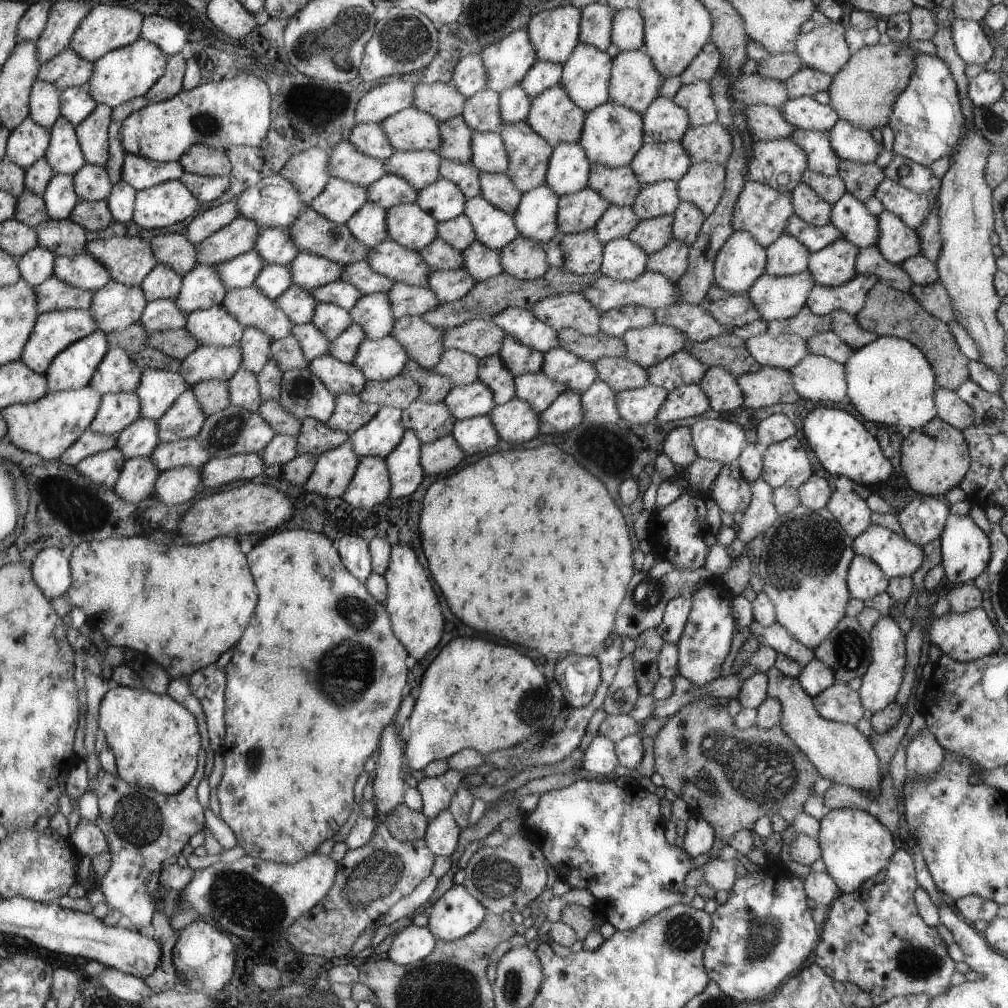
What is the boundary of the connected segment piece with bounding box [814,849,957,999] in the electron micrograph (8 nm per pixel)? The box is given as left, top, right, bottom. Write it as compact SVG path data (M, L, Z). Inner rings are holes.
M896 850L885 867L884 882L870 890L841 893L825 908L825 921L820 928L818 945L814 950L814 960L833 982L851 982L862 991L887 999L896 996L926 994L929 998L940 996L952 988L951 978L956 972L955 964L948 953L948 946L936 927L928 926L918 914L914 899L918 890L915 863L906 850Z

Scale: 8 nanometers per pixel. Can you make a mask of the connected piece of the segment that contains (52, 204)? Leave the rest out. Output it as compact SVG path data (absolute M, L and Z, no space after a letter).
M55 174L48 182L43 195L51 220L65 220L72 213L74 206L79 202L74 186L74 176Z

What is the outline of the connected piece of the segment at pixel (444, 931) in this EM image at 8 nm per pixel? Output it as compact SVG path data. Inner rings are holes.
M454 885L429 908L427 928L436 940L454 941L479 928L487 910L463 885Z

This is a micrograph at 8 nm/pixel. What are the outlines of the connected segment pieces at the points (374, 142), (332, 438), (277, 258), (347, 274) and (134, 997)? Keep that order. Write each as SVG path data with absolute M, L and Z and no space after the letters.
M362 122L355 126L348 140L358 152L364 152L364 156L386 161L395 151L386 138L386 132L382 130L382 123Z
M304 418L303 426L298 436L298 455L310 454L319 457L324 452L344 444L349 435L342 430L334 430L320 420Z
M290 228L260 229L260 238L253 250L270 264L290 264L300 250L290 240Z
M365 261L354 262L342 268L340 280L344 280L346 284L354 286L356 290L360 290L364 295L375 293L388 293L388 290L394 288L394 280L382 276L370 268L370 264Z
M106 968L102 974L98 974L95 978L98 978L101 986L106 988L112 996L129 1004L138 1004L144 998L152 996L152 988L148 987L144 979L123 974L112 968Z

